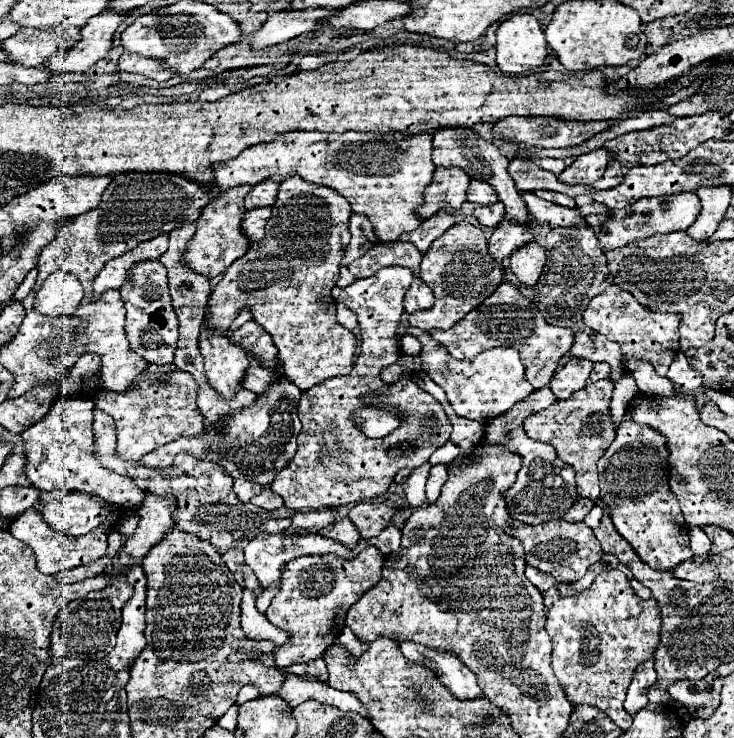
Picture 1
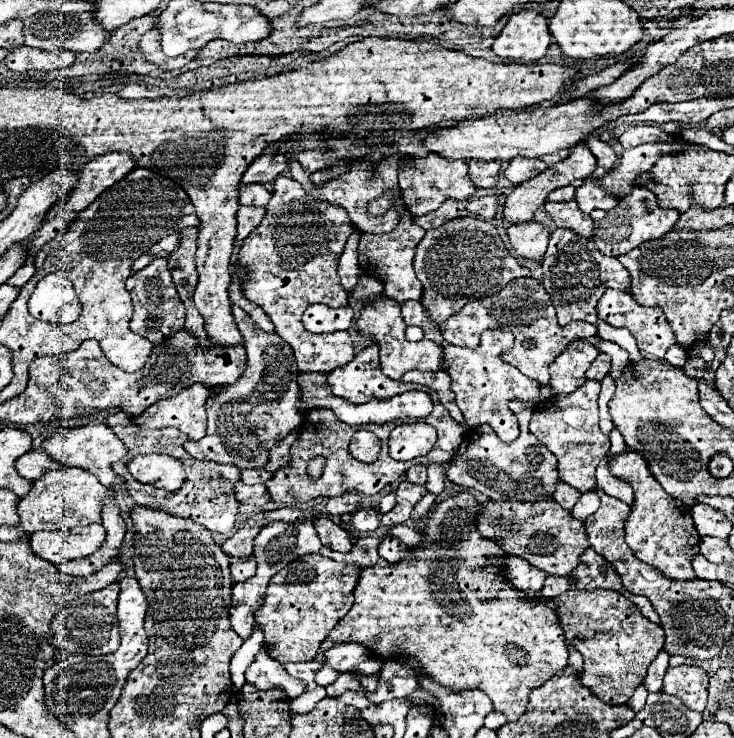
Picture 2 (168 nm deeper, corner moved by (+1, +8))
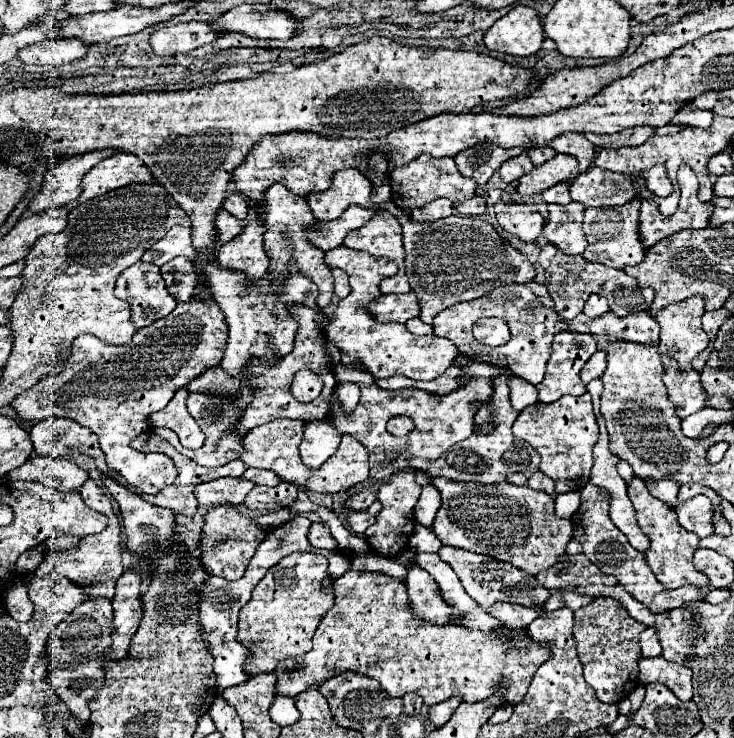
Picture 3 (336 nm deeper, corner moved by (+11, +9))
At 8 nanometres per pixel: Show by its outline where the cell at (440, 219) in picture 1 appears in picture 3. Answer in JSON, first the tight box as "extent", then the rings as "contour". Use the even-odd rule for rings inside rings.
{"extent":[410,198,454,222],"contour":[[[438,198],[438,200],[434,200],[434,202],[426,204],[426,206],[416,208],[410,216],[412,216],[414,222],[436,222],[436,220],[440,220],[440,218],[450,216],[452,210],[454,210],[452,200],[448,200],[448,198]]]}

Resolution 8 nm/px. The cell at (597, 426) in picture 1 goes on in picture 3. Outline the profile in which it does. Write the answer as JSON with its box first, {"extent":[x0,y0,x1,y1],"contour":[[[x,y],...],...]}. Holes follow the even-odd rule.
{"extent":[514,392,598,492],"contour":[[[588,392],[582,396],[562,396],[556,402],[536,402],[524,408],[514,422],[514,436],[526,440],[542,456],[540,470],[556,482],[556,492],[584,488],[592,468],[592,446],[598,440],[598,424]]]}

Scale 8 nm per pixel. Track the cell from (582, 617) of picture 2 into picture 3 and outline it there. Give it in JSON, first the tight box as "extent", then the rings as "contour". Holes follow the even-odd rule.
{"extent":[574,598,646,702],"contour":[[[596,598],[574,612],[574,638],[578,658],[584,664],[584,678],[596,690],[600,702],[620,702],[638,684],[638,660],[640,644],[638,636],[646,628],[628,616],[626,608],[612,598]]]}

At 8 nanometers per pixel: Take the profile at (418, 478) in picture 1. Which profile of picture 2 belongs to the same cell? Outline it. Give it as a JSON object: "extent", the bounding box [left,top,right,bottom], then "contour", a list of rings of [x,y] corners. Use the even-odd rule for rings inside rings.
{"extent":[382,481,426,527],"contour":[[[402,481],[396,489],[396,505],[390,513],[382,515],[382,525],[384,527],[394,527],[400,525],[404,521],[410,519],[410,513],[414,509],[414,505],[426,495],[426,489],[420,485],[414,485],[410,481]]]}

